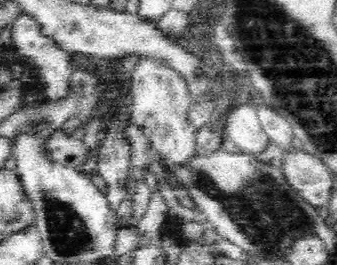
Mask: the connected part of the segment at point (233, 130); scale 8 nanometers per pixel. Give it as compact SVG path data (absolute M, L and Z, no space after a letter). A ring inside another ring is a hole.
M251 102L231 107L225 113L223 129L225 150L241 149L246 154L258 156L269 145L269 138L260 122L257 104Z

